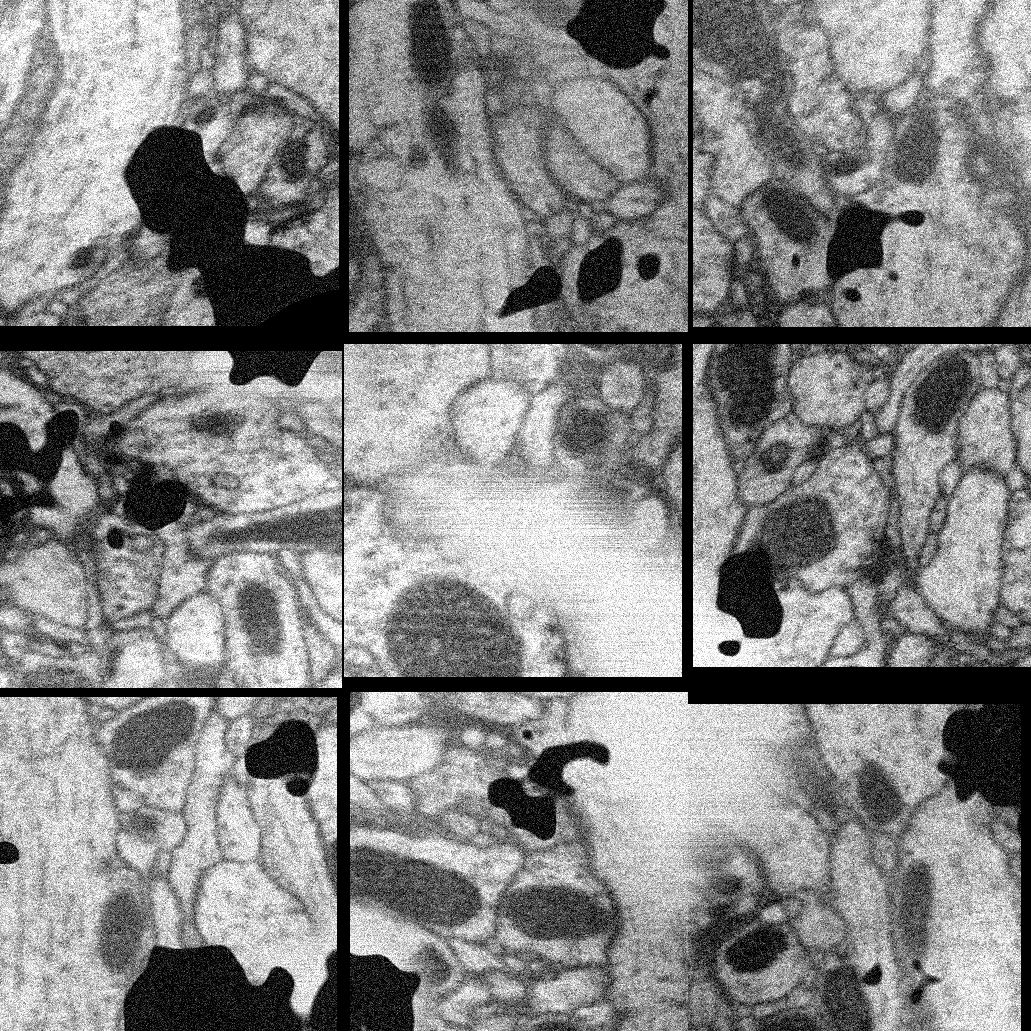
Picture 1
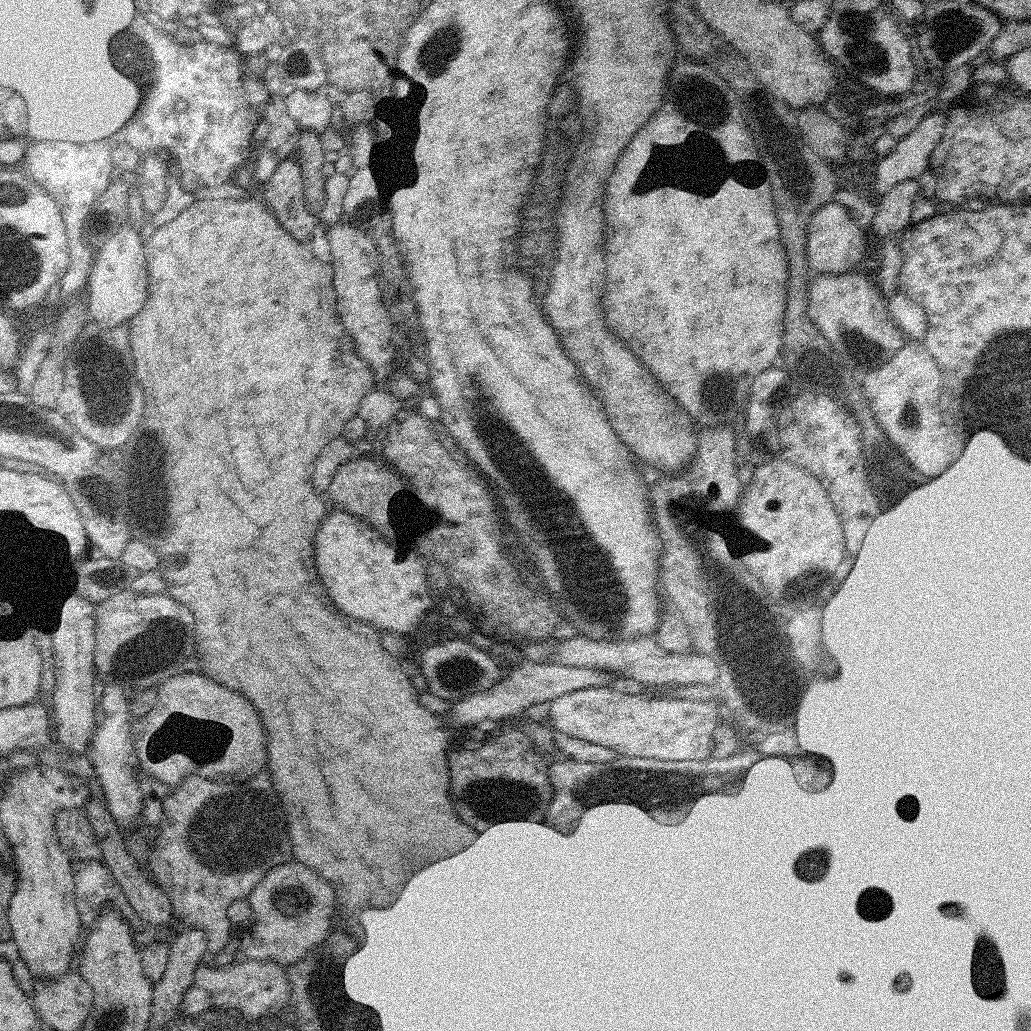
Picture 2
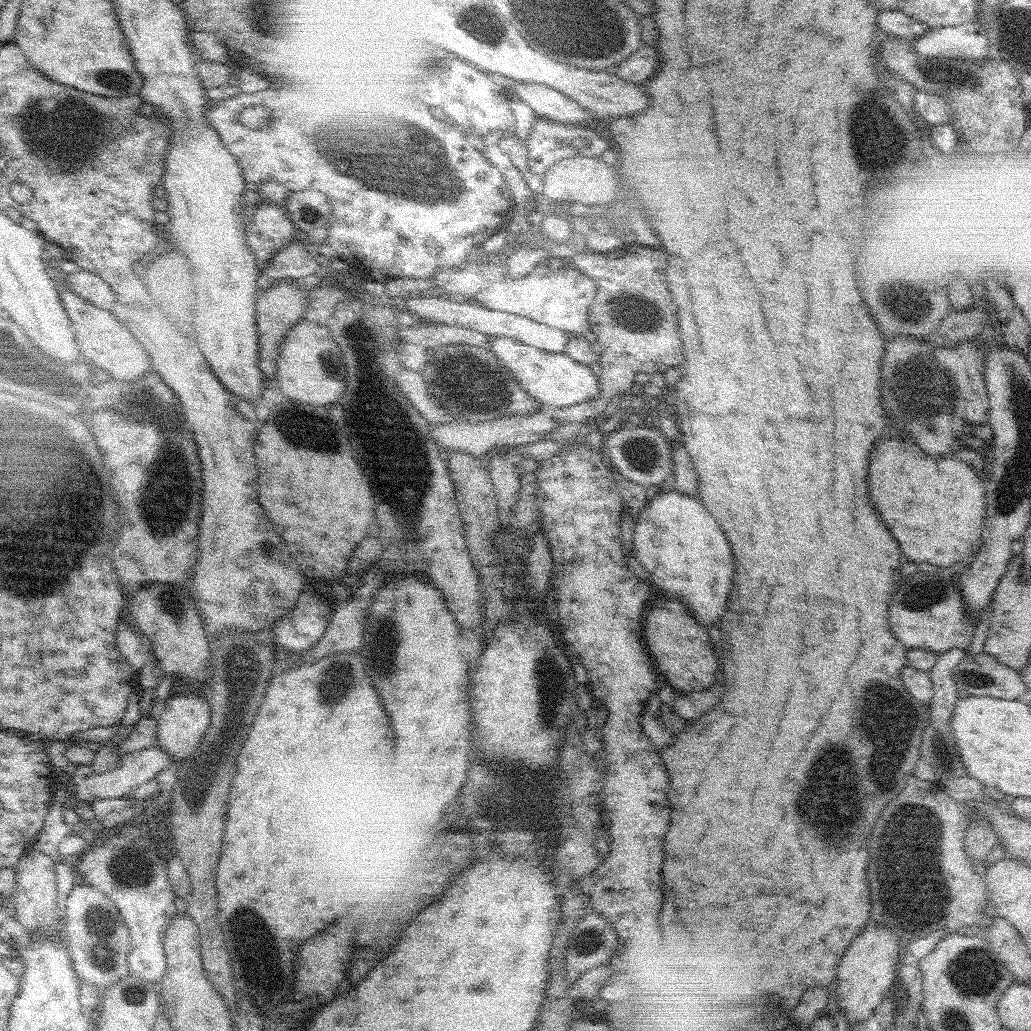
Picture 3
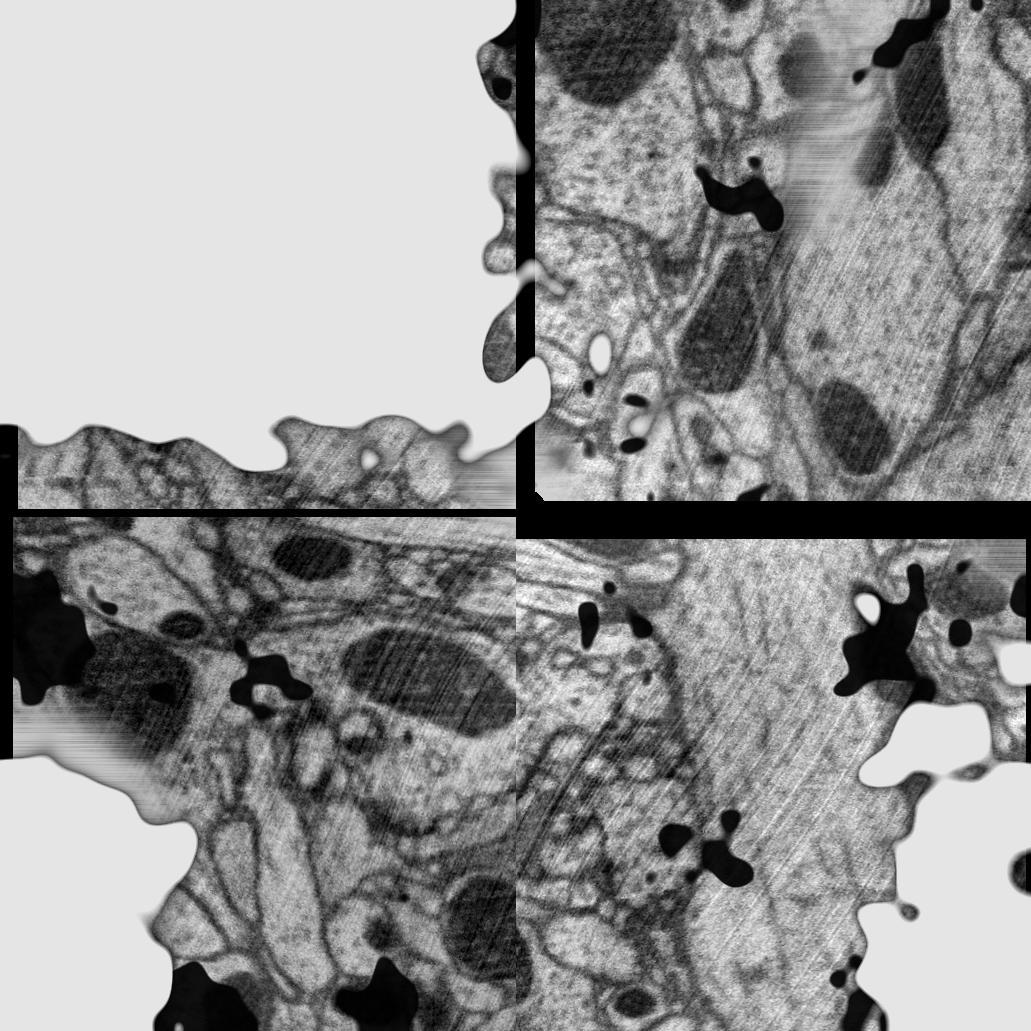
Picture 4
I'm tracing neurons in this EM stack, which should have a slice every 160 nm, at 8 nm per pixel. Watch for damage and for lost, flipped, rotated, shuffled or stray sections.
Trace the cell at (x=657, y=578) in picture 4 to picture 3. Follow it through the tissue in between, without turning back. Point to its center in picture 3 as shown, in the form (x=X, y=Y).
(x=638, y=69)

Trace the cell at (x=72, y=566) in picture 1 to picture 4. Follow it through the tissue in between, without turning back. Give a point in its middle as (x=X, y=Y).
(x=233, y=849)

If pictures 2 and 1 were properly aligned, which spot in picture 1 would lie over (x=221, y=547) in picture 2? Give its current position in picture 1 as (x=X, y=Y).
(x=56, y=834)

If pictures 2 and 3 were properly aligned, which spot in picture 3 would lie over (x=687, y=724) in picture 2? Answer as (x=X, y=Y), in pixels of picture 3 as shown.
(x=460, y=345)

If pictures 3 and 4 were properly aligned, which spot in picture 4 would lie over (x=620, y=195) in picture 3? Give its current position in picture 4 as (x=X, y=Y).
(x=662, y=708)

